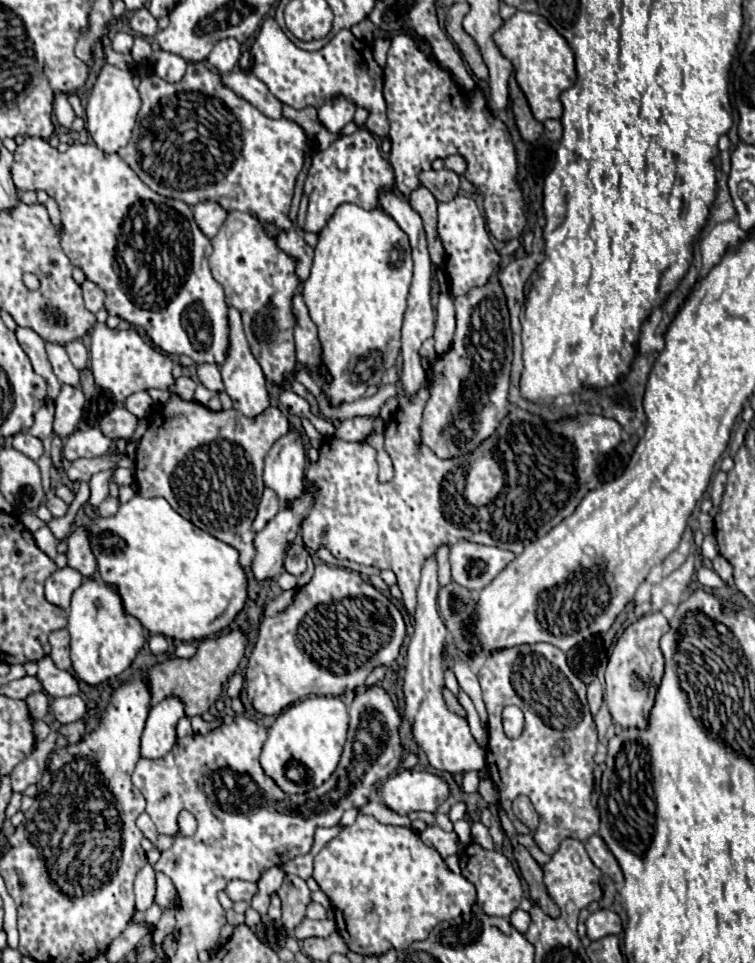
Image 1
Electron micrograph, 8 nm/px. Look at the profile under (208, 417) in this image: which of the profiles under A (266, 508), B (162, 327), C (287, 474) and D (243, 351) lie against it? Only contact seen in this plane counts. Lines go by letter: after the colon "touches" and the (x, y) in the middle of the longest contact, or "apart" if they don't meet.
A: touches (256, 511)
B: apart
C: touches (267, 453)
D: touches (248, 415)

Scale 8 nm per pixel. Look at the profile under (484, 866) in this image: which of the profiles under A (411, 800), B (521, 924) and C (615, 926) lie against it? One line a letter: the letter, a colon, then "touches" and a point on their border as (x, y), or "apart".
A: apart
B: touches (512, 911)
C: apart

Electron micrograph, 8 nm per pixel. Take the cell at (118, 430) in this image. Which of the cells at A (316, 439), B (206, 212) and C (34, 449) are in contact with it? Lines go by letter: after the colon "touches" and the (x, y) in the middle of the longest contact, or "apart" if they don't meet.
A: apart
B: apart
C: apart

